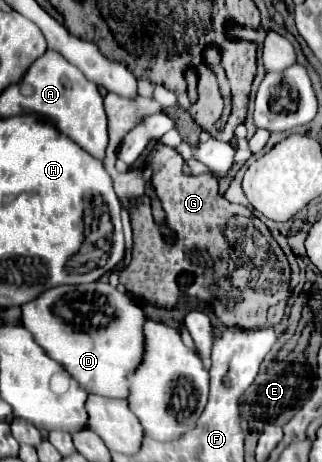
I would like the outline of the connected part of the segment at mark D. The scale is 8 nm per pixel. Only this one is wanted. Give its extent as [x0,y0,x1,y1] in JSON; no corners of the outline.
[22,283,144,397]

